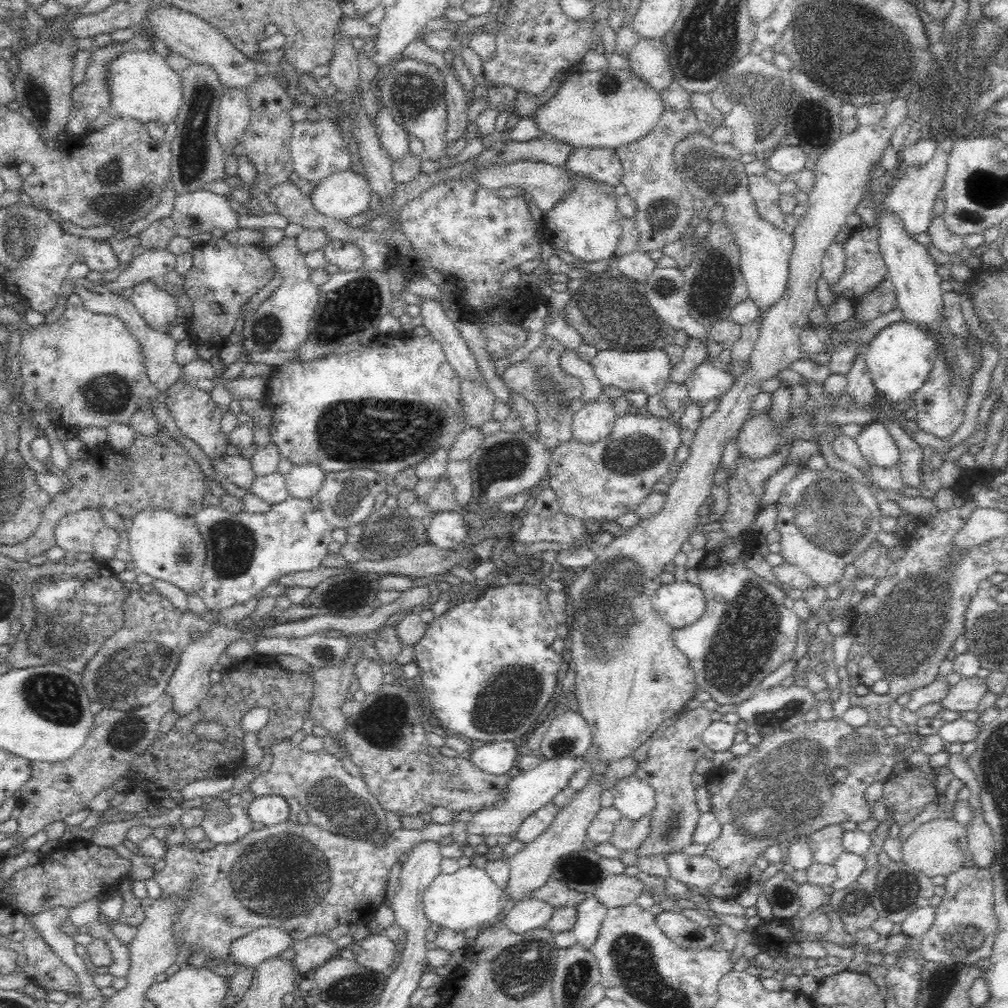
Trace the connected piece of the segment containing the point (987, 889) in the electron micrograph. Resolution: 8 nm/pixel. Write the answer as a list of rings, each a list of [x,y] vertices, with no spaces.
[[[976,865],[964,866],[958,872],[948,874],[944,886],[942,901],[934,910],[934,924],[920,937],[920,955],[926,961],[985,967],[991,957],[997,930],[991,872]]]

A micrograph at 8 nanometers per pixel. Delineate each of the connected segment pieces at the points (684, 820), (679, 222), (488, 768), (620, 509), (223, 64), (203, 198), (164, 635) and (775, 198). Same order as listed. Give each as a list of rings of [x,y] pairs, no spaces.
[[[694,703],[682,712],[676,722],[650,741],[648,758],[639,764],[634,774],[655,790],[654,808],[649,814],[648,838],[637,849],[637,856],[664,858],[668,853],[682,853],[684,848],[693,844],[701,812],[696,806],[696,786],[692,784],[692,775],[696,763],[708,751],[701,737],[711,722],[711,712],[703,708],[701,703]]]
[[[677,111],[676,121],[678,126],[656,126],[644,138],[616,150],[624,169],[622,182],[637,209],[634,220],[640,236],[637,247],[640,252],[658,251],[680,239],[695,215],[688,182],[680,178],[673,166],[673,150],[677,142],[688,133],[700,131],[700,127],[694,113]]]
[[[512,741],[473,744],[468,759],[483,772],[501,776],[517,766],[519,751]]]
[[[628,412],[615,420],[612,432],[608,438],[594,442],[594,444],[582,444],[573,438],[566,444],[560,444],[551,453],[552,460],[548,466],[545,479],[549,487],[556,494],[560,511],[574,516],[582,521],[591,520],[615,520],[640,505],[653,492],[656,482],[668,474],[670,466],[674,464],[674,458],[678,454],[678,448],[682,444],[680,431],[682,426],[671,419],[659,420],[654,416],[636,415]]]
[[[160,2],[160,4],[154,4],[146,24],[169,49],[184,56],[189,63],[209,64],[225,89],[248,88],[258,77],[256,69],[254,69],[255,62],[240,52],[236,45],[232,44],[232,41],[226,39],[207,21],[186,12],[182,13],[175,6]]]
[[[204,188],[176,194],[171,220],[179,236],[198,242],[209,238],[215,228],[225,234],[240,228],[240,214],[232,210],[226,196]]]
[[[143,589],[129,591],[122,609],[124,626],[104,642],[80,676],[91,702],[100,703],[102,709],[131,712],[155,704],[163,697],[184,650],[192,641],[191,634],[206,634],[212,621],[207,616],[181,611],[163,596]]]
[[[764,174],[750,175],[748,176],[748,190],[759,209],[760,217],[780,231],[792,235],[798,219],[793,214],[785,214],[780,209],[781,192],[778,190],[778,184],[770,181]]]

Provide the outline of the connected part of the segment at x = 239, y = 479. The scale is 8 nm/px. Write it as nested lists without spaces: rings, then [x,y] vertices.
[[[222,455],[212,459],[210,464],[218,476],[233,482],[238,488],[249,490],[255,480],[251,462],[245,457]]]

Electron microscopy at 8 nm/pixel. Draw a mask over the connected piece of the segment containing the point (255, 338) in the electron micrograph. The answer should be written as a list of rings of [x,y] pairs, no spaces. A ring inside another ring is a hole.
[[[284,237],[271,247],[269,253],[271,262],[282,274],[282,284],[255,310],[252,317],[245,320],[243,349],[252,353],[296,351],[308,341],[308,324],[318,306],[320,287],[310,280],[311,270],[305,263],[305,254],[298,249],[295,238]]]

